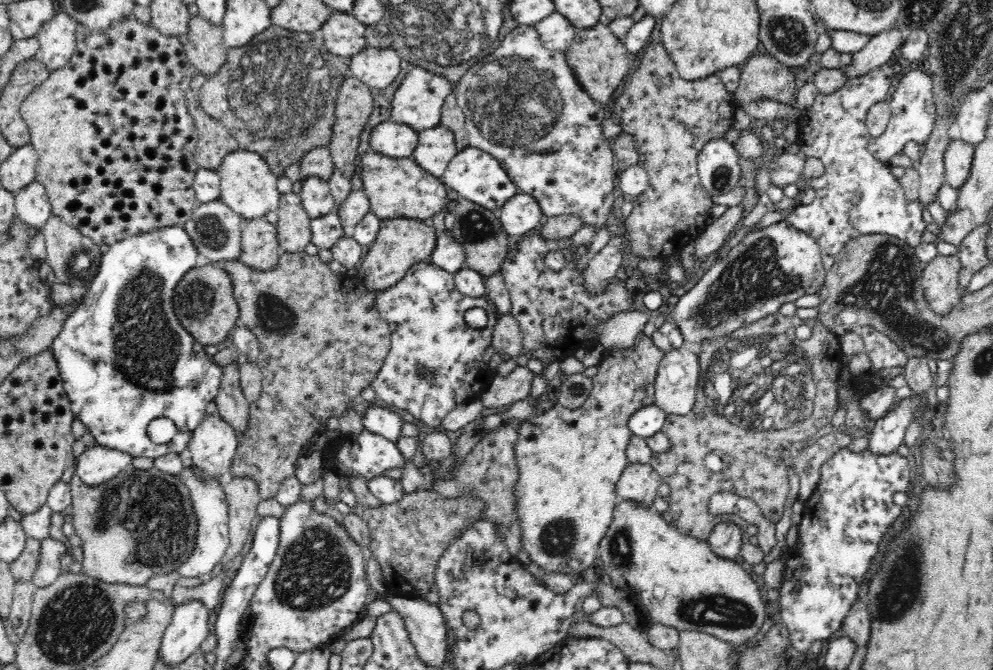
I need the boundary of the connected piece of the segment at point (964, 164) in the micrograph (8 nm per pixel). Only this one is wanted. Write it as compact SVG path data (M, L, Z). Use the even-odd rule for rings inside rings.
M950 140L944 150L945 182L958 188L968 176L974 158L974 145L964 140Z

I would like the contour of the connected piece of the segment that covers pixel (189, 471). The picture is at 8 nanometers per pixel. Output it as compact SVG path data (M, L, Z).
M198 465L184 467L176 476L188 489L196 517L195 542L188 560L179 567L179 574L188 578L208 578L224 563L229 544L228 501L225 488L216 475L204 475Z

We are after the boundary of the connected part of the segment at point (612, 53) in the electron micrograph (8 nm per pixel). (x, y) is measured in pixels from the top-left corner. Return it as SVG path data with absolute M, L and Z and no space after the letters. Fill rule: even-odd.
M598 22L592 28L577 29L572 46L563 53L584 91L604 106L628 76L630 68L635 66L636 58L636 54L625 47L624 39L617 37L606 22Z

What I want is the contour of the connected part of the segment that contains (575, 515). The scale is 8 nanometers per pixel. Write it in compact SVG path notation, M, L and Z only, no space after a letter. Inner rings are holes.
M642 333L635 338L635 342L632 346L625 347L624 349L620 348L613 350L612 355L609 358L599 362L599 365L597 366L598 373L592 377L592 392L590 392L586 402L580 408L568 409L557 404L552 409L544 411L540 415L533 414L532 416L529 416L519 424L519 427L517 428L516 444L513 448L513 455L517 468L517 479L514 486L511 488L511 494L513 494L513 498L515 498L515 501L513 502L513 510L515 510L515 519L519 526L521 550L528 555L530 561L538 566L544 575L560 573L572 576L577 575L577 573L586 570L586 568L592 565L596 565L600 539L607 531L608 525L613 519L614 508L618 501L615 484L618 482L622 471L629 465L629 462L626 460L625 450L628 441L634 434L628 428L627 420L629 416L632 416L632 413L636 409L639 409L644 405L651 405L655 401L653 396L653 384L657 376L660 362L663 360L664 356L665 352L653 343L651 337Z

